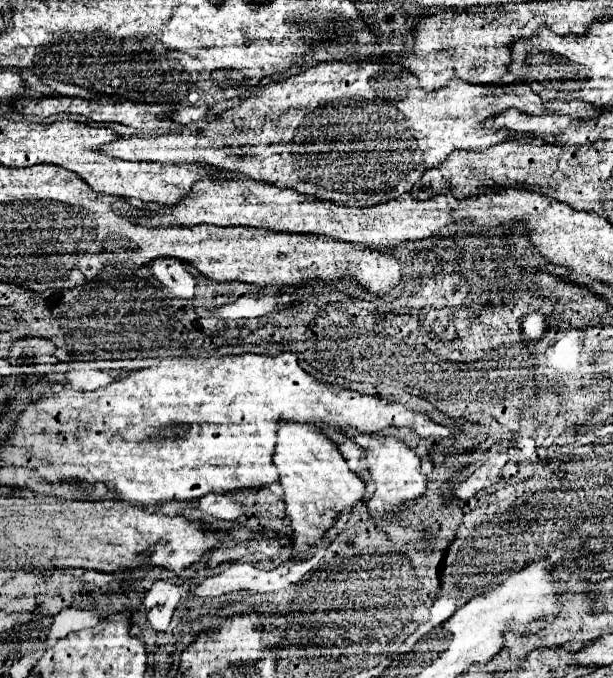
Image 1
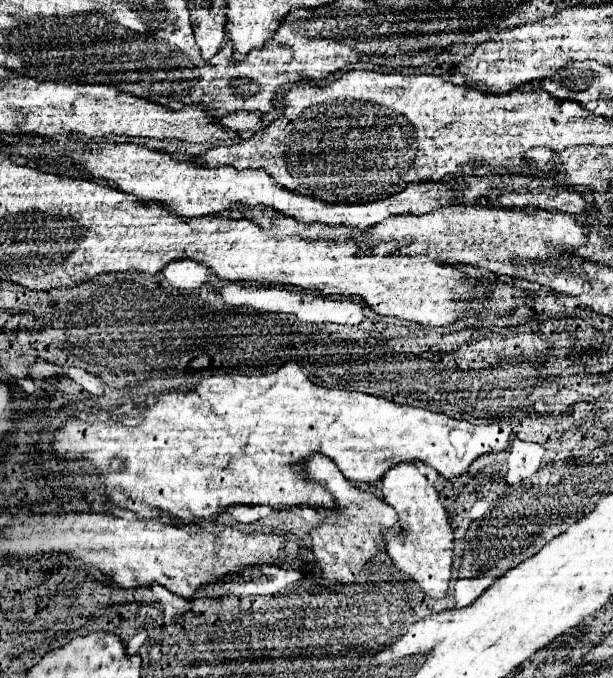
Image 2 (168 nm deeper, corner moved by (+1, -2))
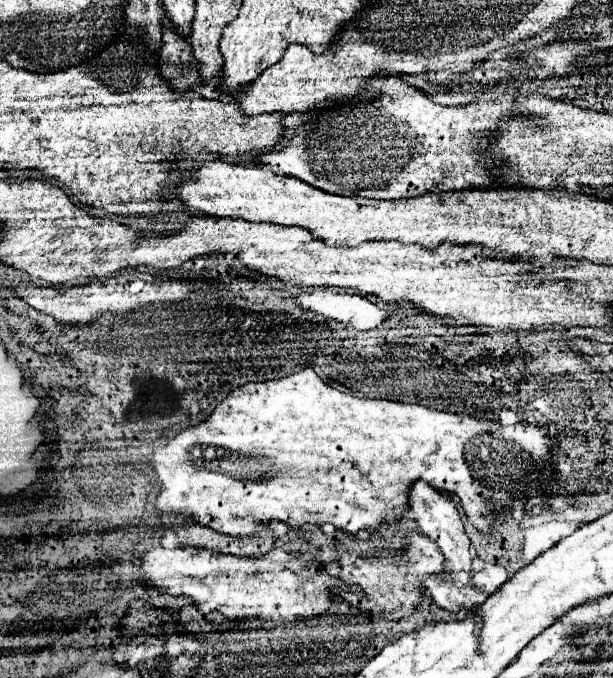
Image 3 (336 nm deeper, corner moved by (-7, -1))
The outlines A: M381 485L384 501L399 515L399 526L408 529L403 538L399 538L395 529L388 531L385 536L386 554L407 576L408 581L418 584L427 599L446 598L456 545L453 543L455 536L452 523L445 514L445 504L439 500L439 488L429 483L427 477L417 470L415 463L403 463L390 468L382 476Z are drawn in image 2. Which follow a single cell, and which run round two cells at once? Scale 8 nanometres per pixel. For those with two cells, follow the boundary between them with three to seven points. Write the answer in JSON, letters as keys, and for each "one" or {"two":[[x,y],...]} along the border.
{"A":"one"}

